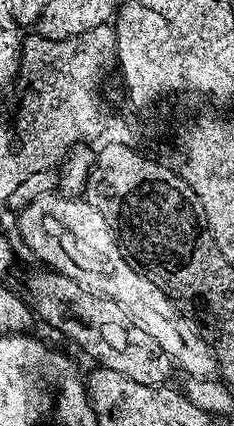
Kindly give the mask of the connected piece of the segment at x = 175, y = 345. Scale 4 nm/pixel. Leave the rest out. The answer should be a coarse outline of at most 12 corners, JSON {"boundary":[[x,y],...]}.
{"boundary":[[89,202],[20,207],[38,263],[119,303],[192,379],[218,373],[199,328],[131,268]]}

